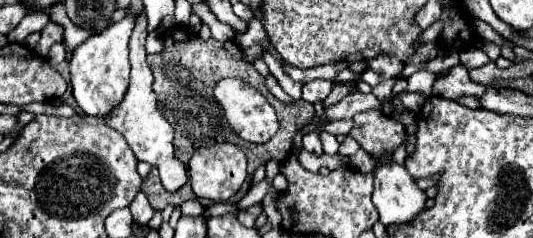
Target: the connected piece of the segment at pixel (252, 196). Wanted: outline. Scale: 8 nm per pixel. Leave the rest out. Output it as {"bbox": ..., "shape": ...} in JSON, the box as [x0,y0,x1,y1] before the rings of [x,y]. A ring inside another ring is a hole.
{"bbox":[238,178,268,210],"shape":[[[265,178],[250,187],[246,195],[238,202],[239,209],[245,210],[257,203],[261,203],[267,192],[268,180]]]}

